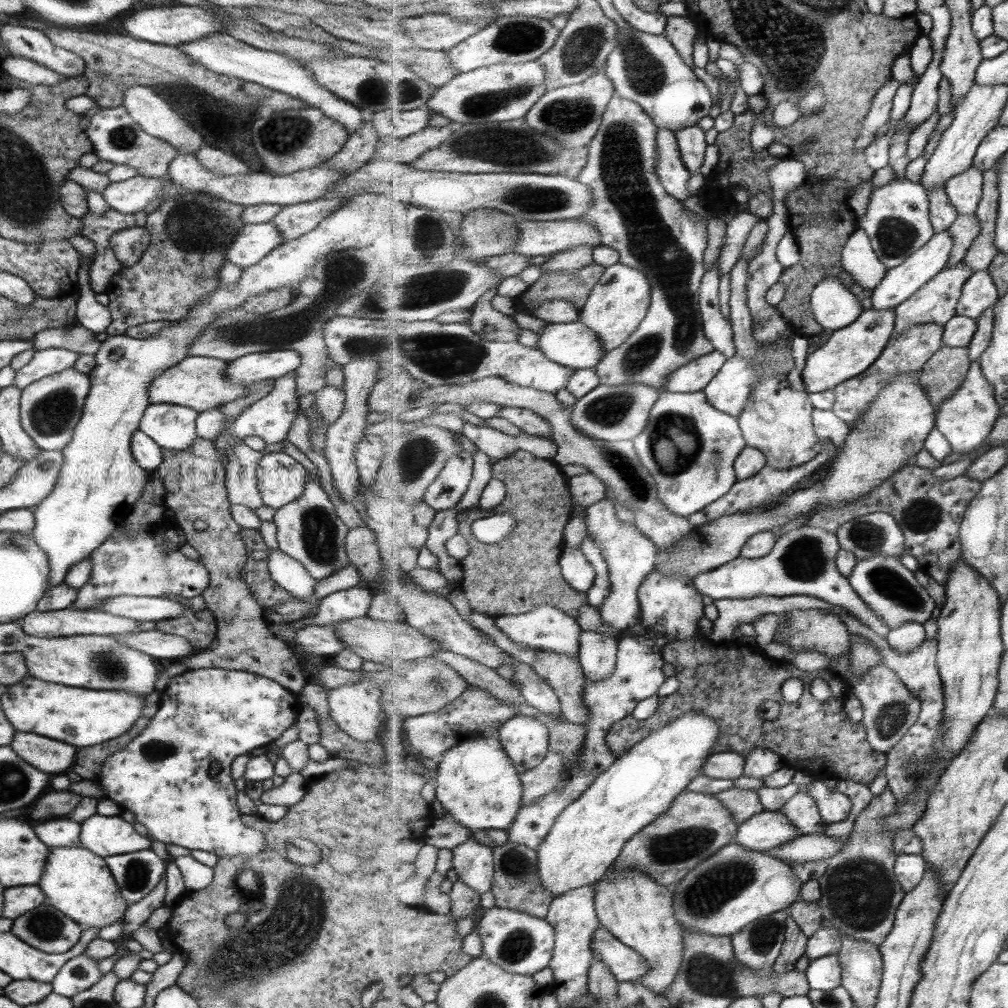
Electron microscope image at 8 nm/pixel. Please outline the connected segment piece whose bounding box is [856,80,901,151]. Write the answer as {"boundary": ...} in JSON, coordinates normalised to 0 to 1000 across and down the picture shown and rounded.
{"boundary":[[[884,79],[868,95],[865,108],[858,118],[858,126],[854,129],[854,136],[850,138],[849,144],[853,150],[858,149],[867,141],[867,138],[870,137],[868,133],[874,125],[883,122],[887,98],[890,90],[892,90],[892,85],[894,85],[892,81]]]}

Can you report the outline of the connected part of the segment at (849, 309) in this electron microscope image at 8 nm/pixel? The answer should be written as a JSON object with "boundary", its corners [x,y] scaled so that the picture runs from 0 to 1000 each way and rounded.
{"boundary":[[[833,276],[811,284],[806,290],[804,302],[809,315],[816,322],[817,327],[826,329],[846,321],[858,309],[850,293]]]}

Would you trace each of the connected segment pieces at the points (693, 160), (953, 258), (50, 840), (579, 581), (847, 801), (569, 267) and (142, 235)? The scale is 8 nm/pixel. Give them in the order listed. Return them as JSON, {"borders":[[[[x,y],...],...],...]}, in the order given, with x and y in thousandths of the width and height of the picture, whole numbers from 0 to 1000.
{"borders":[[[[692,124],[684,125],[684,127],[678,127],[674,131],[670,132],[673,139],[674,153],[676,154],[676,159],[681,163],[681,166],[686,172],[695,172],[700,174],[699,171],[695,170],[695,165],[699,161],[700,149],[704,144],[700,140],[700,130],[694,127]]],[[[968,212],[951,213],[940,228],[946,236],[946,246],[940,259],[940,264],[943,264],[953,261],[959,254],[960,248],[974,231],[974,221]]],[[[65,812],[33,817],[33,825],[39,835],[49,841],[78,839],[79,818]]],[[[563,543],[557,551],[556,560],[563,579],[576,589],[582,589],[591,573],[590,563],[582,556],[582,552],[573,544]]],[[[808,774],[804,776],[804,789],[812,796],[813,807],[815,812],[822,817],[828,815],[836,815],[844,806],[846,806],[845,792],[842,792],[834,785],[822,782],[818,776]]],[[[574,243],[551,251],[538,262],[538,270],[570,270],[590,261],[586,243]]],[[[132,224],[111,231],[108,242],[119,260],[119,264],[128,266],[141,255],[148,237],[148,231],[143,225]]]]}

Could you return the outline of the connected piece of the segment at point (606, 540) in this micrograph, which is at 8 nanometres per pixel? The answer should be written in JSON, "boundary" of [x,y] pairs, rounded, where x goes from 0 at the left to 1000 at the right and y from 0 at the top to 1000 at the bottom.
{"boundary":[[[602,494],[583,502],[581,506],[583,526],[590,533],[590,540],[600,551],[606,568],[606,589],[596,601],[595,609],[600,618],[620,627],[624,622],[633,620],[638,615],[636,596],[633,585],[638,576],[649,567],[654,558],[654,544],[646,534],[640,533],[630,518],[621,520],[613,514],[611,502]]]}

